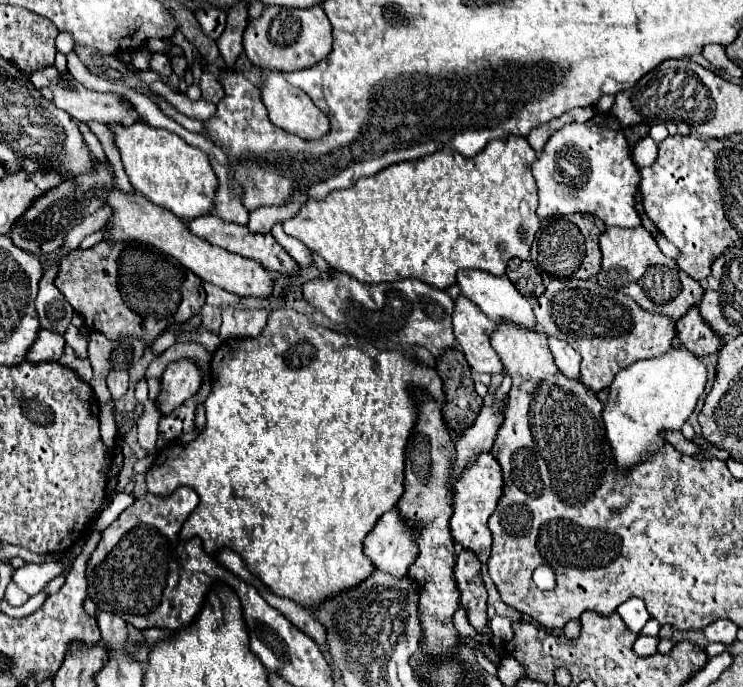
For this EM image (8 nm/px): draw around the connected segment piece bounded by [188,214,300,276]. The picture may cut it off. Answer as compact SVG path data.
M206 214L206 216L200 216L200 218L194 218L188 228L192 230L192 234L200 236L200 238L206 238L210 240L210 244L214 246L220 246L224 250L232 250L240 256L246 256L246 258L252 258L252 260L258 260L258 262L264 262L264 266L270 270L270 272L276 272L276 274L284 274L284 276L298 276L300 268L298 264L294 262L294 258L290 258L290 254L280 248L280 244L272 238L272 234L254 234L248 230L248 226L236 226L232 222L226 222L214 214Z

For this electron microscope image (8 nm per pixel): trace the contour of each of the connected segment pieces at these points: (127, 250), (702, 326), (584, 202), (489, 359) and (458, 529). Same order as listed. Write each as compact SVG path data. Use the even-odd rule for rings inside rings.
M102 240L94 248L70 252L66 258L60 260L58 276L54 280L54 286L64 294L70 306L84 318L84 324L90 330L102 332L108 340L132 336L132 338L144 340L148 346L152 346L152 342L168 326L182 324L200 312L206 300L206 292L204 288L200 290L200 284L202 280L194 276L192 270L184 268L178 260L174 260L172 256L162 254L150 244L140 244L132 240L126 240L126 242Z
M690 308L688 314L680 318L680 322L676 322L676 330L680 342L690 352L696 352L696 356L716 354L722 348L722 338L712 332L712 328L702 320L698 308Z
M596 114L584 124L572 122L560 128L532 164L532 176L538 186L538 218L586 212L598 216L606 226L640 226L634 208L640 172L628 154L628 142L618 120L610 114Z
M464 296L456 300L452 322L458 348L464 352L472 370L486 374L504 372L498 354L490 346L490 336L498 328L496 322L488 320L488 316L484 316L484 312L480 312L480 308Z
M490 452L480 454L480 460L476 460L476 464L472 464L472 468L468 468L460 476L460 480L454 482L454 498L452 498L452 510L454 512L450 518L452 538L462 548L472 550L482 564L486 564L488 556L490 556L492 534L488 530L488 518L492 516L492 512L496 508L502 486L504 486L504 480L502 480L500 464L496 462L496 458Z

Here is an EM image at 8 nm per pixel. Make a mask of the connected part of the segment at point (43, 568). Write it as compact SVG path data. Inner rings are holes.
M44 562L44 564L24 564L18 570L14 570L12 580L28 594L38 594L54 576L62 574L66 570L66 564L62 562Z

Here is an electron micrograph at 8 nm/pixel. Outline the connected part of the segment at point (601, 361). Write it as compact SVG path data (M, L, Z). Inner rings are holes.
M596 278L552 280L546 286L546 292L536 298L534 312L546 334L568 340L568 344L582 354L582 382L594 392L610 386L614 376L636 360L668 352L674 338L672 320L644 312L630 296L624 296L614 288L602 288Z

